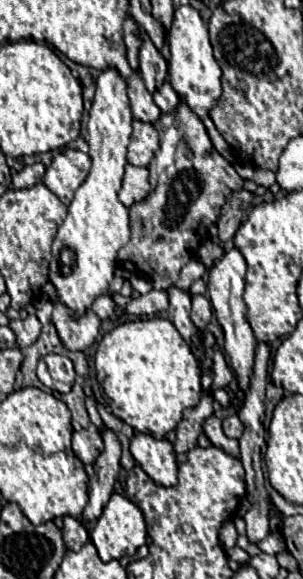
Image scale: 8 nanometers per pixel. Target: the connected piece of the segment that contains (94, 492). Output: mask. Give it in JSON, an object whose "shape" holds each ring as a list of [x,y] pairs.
{"shape":[[[106,429],[102,433],[104,439],[104,451],[94,463],[94,477],[90,479],[90,501],[82,513],[82,519],[88,523],[94,523],[100,517],[100,511],[104,511],[104,503],[108,503],[110,495],[114,493],[114,483],[120,471],[120,443],[116,433]]]}

